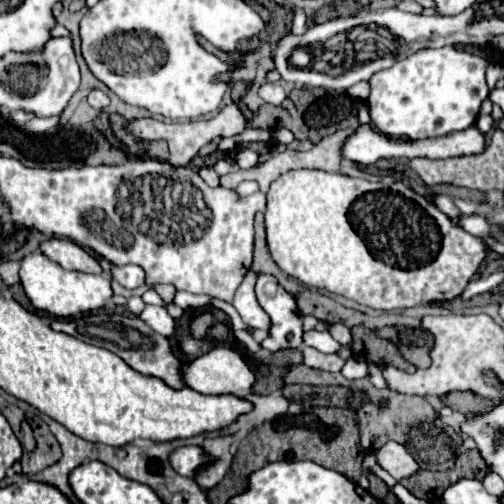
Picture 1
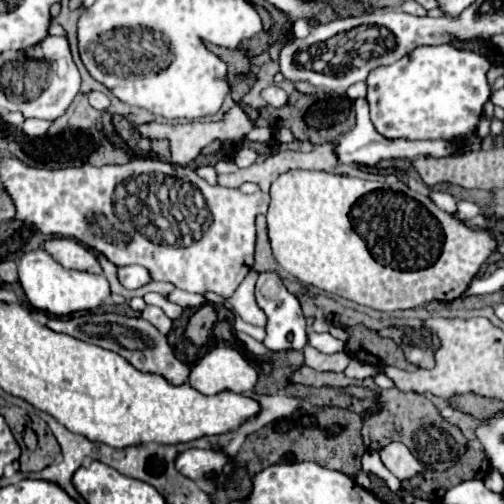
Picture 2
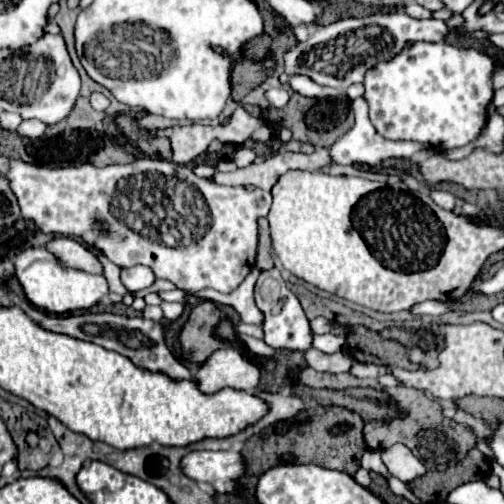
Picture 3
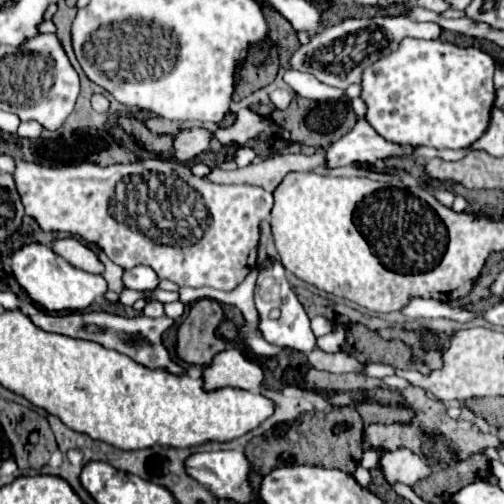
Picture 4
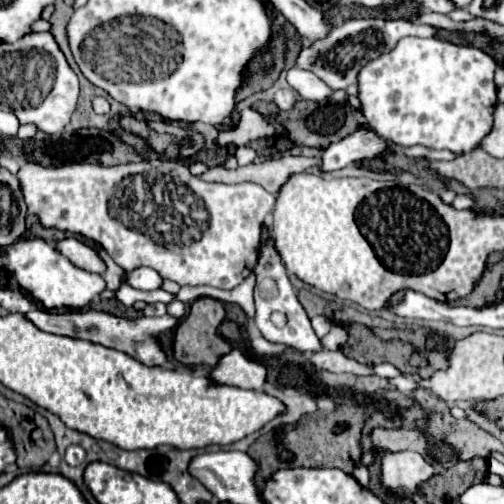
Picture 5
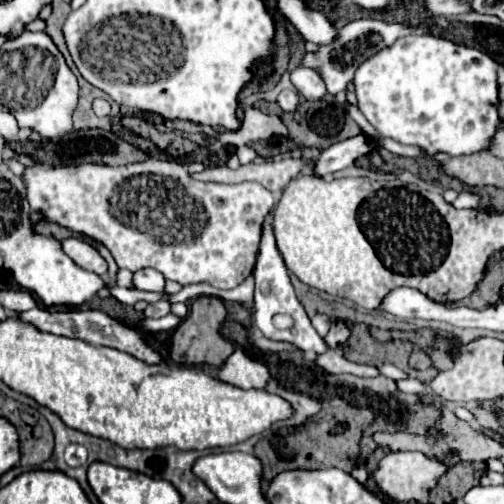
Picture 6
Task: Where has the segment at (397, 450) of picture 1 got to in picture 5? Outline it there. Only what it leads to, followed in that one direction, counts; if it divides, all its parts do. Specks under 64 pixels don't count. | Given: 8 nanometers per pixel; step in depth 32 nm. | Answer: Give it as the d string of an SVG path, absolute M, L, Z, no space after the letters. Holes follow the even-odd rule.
M386 452L382 458L380 482L392 494L408 498L408 494L420 496L420 486L432 480L434 474L436 466L418 452Z

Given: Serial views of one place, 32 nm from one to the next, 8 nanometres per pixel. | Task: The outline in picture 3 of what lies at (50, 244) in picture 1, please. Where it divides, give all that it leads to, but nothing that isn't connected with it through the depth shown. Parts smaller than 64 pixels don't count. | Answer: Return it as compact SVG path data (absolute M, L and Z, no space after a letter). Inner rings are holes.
M54 238L46 244L46 248L70 268L84 270L90 274L102 274L102 264L98 262L96 254L74 238Z

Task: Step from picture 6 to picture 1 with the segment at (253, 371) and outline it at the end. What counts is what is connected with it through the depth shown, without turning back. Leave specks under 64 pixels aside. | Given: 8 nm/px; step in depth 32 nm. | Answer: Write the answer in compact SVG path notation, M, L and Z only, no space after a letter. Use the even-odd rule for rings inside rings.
M212 348L194 362L184 364L184 384L200 394L246 394L256 376L232 348Z

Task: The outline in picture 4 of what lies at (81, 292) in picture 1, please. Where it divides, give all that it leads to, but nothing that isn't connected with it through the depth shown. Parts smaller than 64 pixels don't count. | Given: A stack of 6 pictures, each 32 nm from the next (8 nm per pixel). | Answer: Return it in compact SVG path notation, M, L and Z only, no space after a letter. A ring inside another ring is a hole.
M26 244L10 254L10 268L18 284L26 290L26 294L32 298L34 304L42 306L48 312L58 310L84 310L88 308L98 296L106 292L106 280L102 276L84 272L68 264L62 256L58 256L50 246L46 244Z

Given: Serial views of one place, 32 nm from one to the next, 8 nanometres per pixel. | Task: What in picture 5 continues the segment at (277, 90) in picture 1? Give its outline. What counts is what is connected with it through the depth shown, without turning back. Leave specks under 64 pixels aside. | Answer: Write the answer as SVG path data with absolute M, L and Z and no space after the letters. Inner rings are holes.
M288 88L288 90L278 90L276 96L274 96L274 102L278 104L280 110L292 110L294 104L296 104L296 100L298 100L298 98L296 98L296 94L294 94L292 88Z

